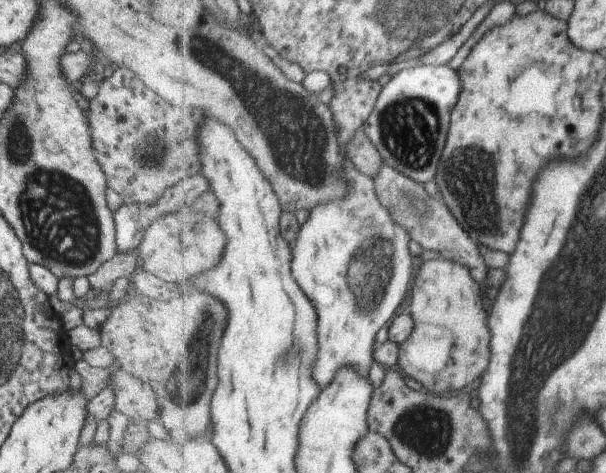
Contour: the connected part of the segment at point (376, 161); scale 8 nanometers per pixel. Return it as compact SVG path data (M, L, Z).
M363 130L350 142L348 156L365 175L375 178L380 174L384 159Z

